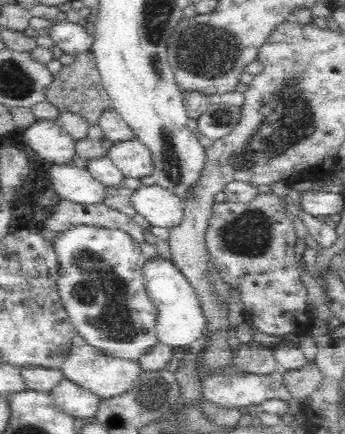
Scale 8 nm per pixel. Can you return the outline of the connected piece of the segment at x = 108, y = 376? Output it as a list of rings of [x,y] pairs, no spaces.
[[[92,345],[70,346],[61,371],[66,378],[78,386],[94,393],[100,399],[119,396],[124,393],[138,379],[142,372],[139,362],[132,359],[110,357]]]

